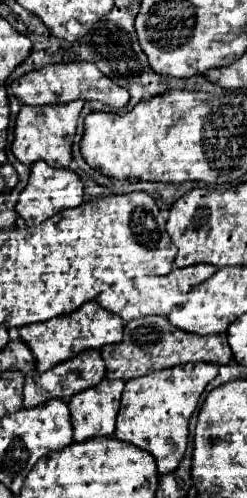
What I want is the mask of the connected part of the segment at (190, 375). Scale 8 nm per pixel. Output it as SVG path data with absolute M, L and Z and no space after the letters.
M189 362L149 372L145 376L139 376L137 380L125 382L121 408L117 414L115 438L153 454L159 474L173 472L179 466L187 448L189 418L197 408L201 392L215 376L217 366L205 362Z

